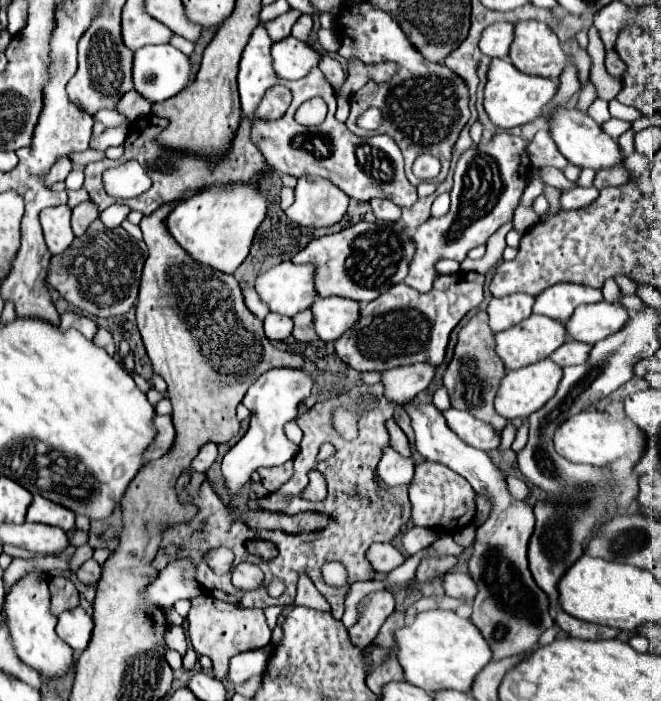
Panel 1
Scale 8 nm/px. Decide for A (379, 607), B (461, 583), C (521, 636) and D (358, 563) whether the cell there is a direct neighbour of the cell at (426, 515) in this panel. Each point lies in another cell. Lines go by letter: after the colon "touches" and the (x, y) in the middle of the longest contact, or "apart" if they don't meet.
A: apart
B: apart
C: touches (453, 470)
D: touches (410, 500)

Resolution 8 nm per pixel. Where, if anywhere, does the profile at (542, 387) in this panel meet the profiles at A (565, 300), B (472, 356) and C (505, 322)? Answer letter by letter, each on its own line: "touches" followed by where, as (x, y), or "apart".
A: apart
B: touches (494, 397)
C: apart

